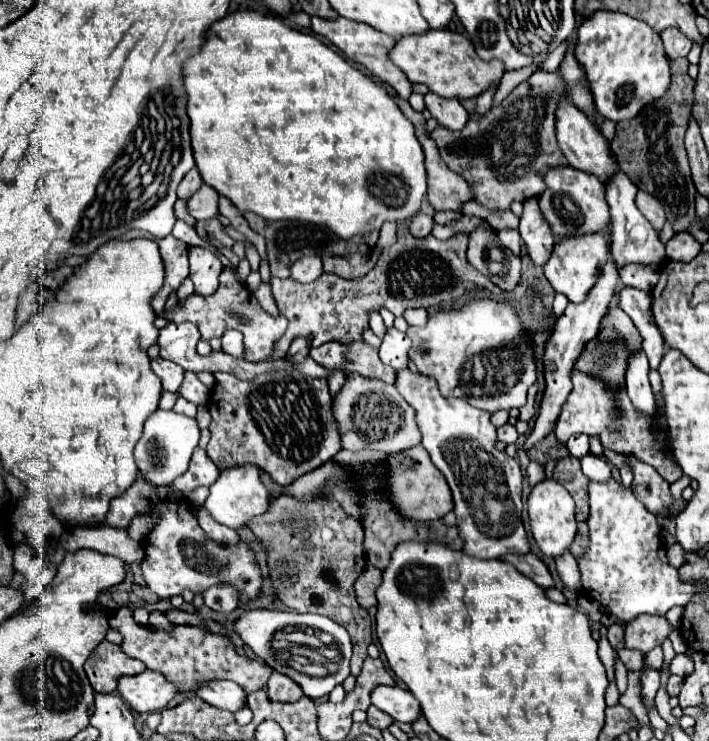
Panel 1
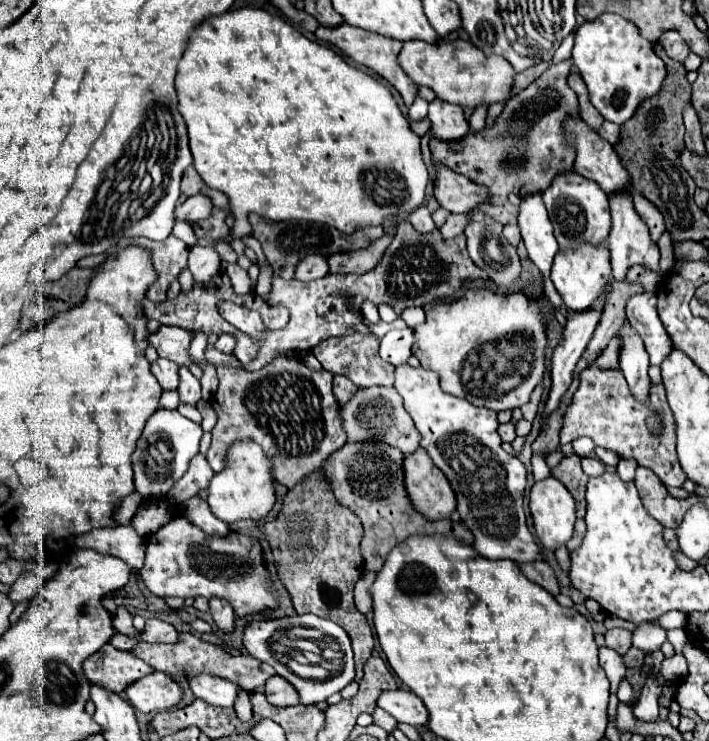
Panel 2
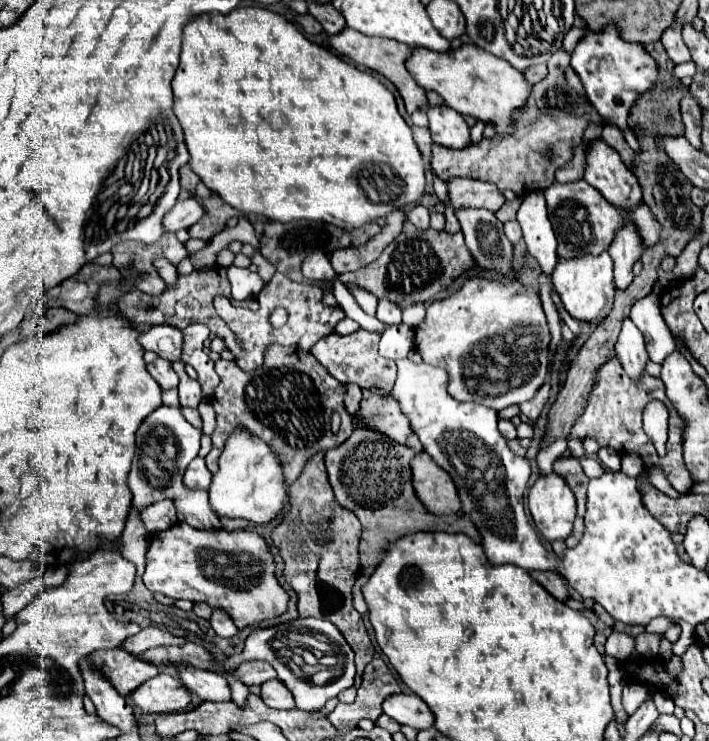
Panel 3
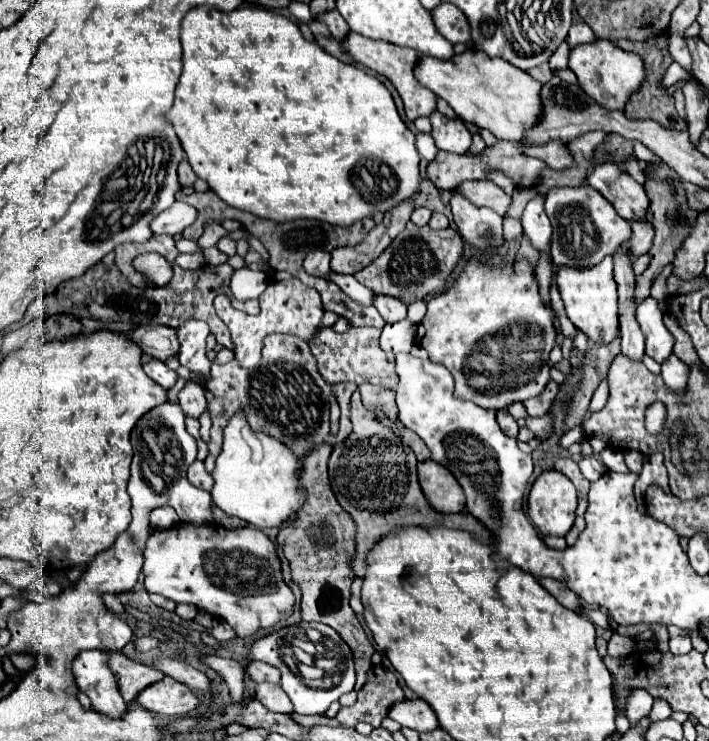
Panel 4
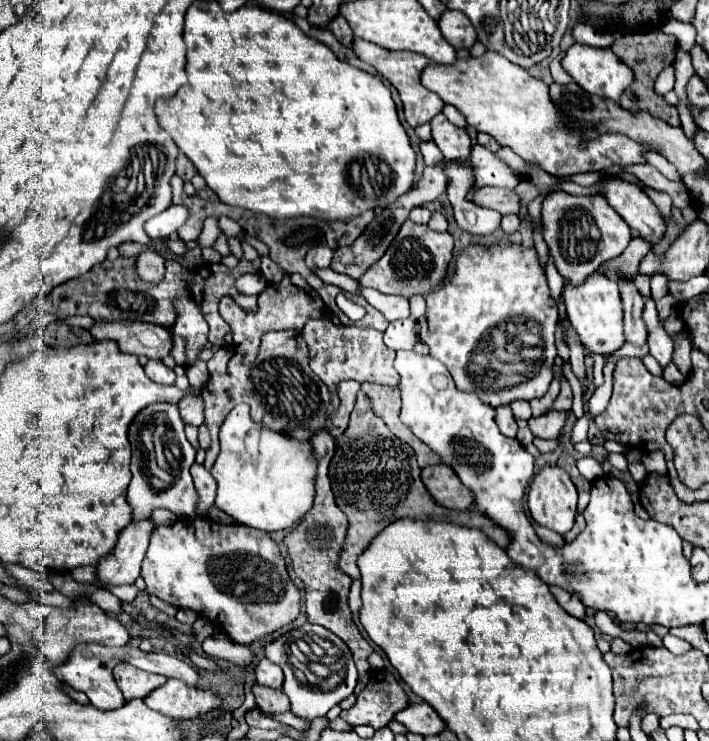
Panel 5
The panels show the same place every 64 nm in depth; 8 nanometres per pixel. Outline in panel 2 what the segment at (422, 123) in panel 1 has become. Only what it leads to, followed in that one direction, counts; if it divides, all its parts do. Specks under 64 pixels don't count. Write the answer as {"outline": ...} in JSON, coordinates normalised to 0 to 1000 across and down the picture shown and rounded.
{"outline":[[[609,219],[615,243],[612,243],[612,267],[618,275],[638,289],[657,289],[663,286],[674,273],[685,270],[685,254],[663,246],[652,235],[621,224],[618,219]]]}

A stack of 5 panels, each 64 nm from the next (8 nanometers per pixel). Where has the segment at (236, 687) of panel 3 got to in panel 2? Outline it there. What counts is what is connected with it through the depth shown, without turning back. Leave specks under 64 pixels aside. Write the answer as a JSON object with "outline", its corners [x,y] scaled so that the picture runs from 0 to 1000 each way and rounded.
{"outline":[[[337,928],[336,931],[336,942],[333,943],[333,953],[330,953],[330,958],[333,958],[336,969],[339,969],[339,972],[344,972],[344,974],[350,974],[350,972],[355,969],[351,935],[341,931],[341,928]]]}

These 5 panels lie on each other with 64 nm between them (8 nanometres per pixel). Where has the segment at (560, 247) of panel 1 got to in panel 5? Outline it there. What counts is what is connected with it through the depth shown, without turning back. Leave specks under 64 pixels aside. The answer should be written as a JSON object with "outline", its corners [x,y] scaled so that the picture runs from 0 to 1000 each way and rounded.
{"outline":[[[846,359],[838,370],[832,370],[821,383],[810,386],[804,381],[795,383],[795,410],[804,437],[818,453],[818,462],[832,470],[838,478],[855,480],[860,475],[869,475],[880,464],[880,448],[877,448],[877,408],[872,397],[869,378],[860,378],[852,367],[852,359]]]}

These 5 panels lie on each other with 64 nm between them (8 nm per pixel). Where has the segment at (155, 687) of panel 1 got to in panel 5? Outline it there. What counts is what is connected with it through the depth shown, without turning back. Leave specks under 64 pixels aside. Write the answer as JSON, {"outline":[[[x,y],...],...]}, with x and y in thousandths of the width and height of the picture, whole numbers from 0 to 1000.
{"outline":[[[237,915],[231,926],[214,931],[203,950],[240,969],[276,969],[310,953],[310,942],[296,931],[268,928],[254,918]]]}

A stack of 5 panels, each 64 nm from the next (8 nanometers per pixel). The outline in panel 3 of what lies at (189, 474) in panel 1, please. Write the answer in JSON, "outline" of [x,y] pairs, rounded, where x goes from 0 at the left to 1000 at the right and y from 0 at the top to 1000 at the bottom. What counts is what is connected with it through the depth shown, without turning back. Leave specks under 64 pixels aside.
{"outline":[[[276,615],[276,618],[265,626],[265,632],[262,632],[260,656],[262,656],[262,659],[271,659],[271,661],[293,661],[296,648],[299,648],[299,637],[291,632],[288,618]]]}

